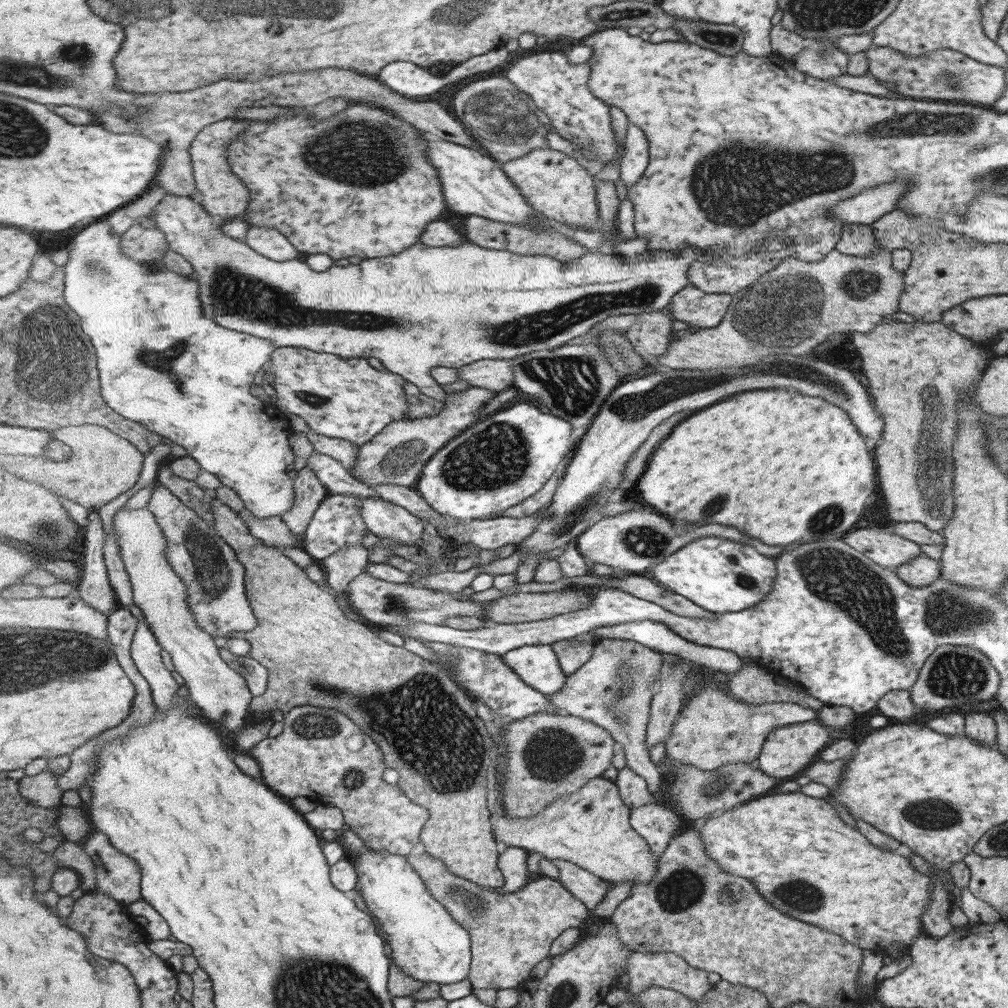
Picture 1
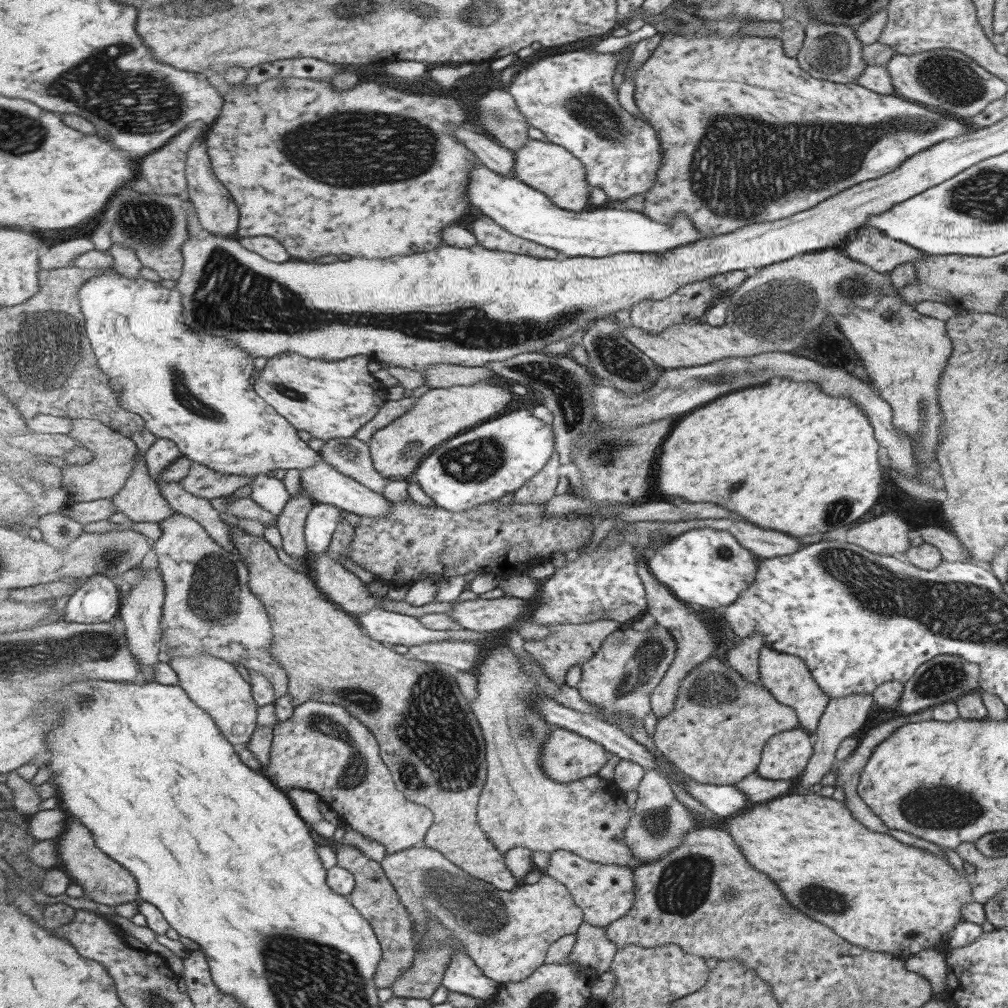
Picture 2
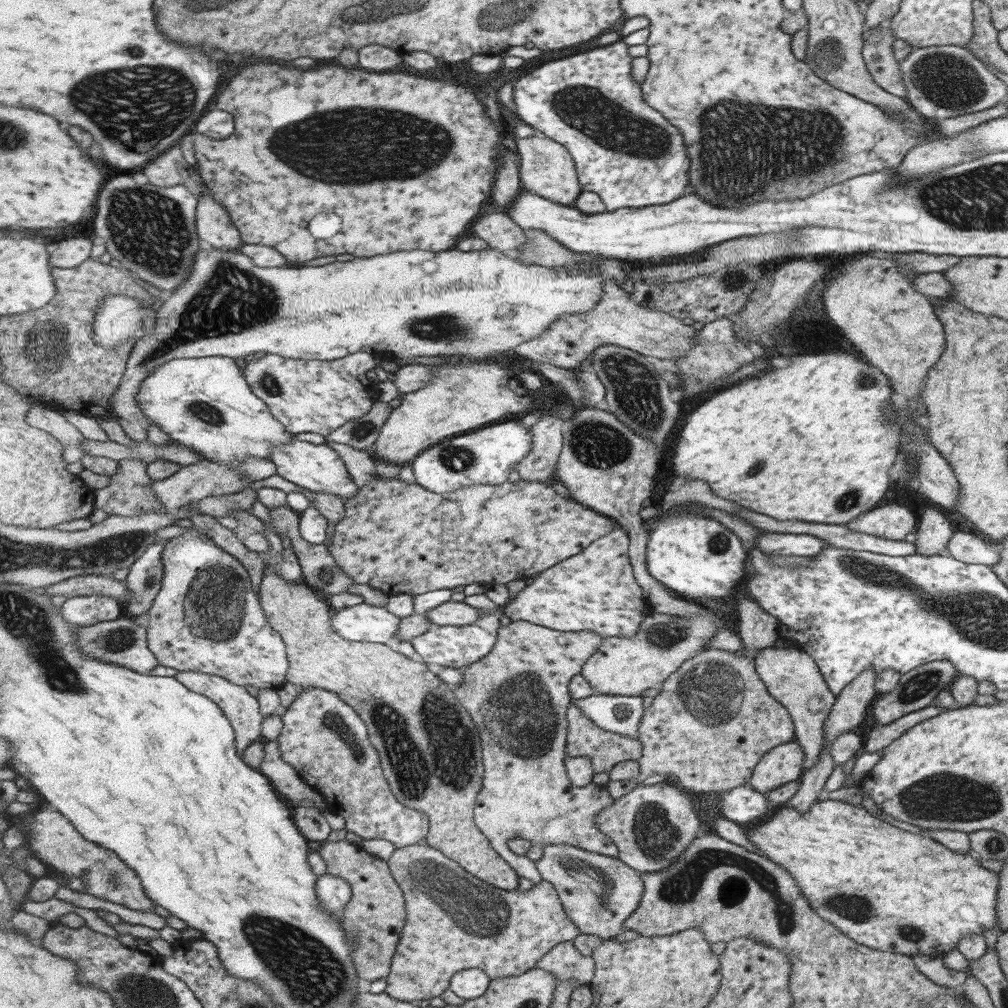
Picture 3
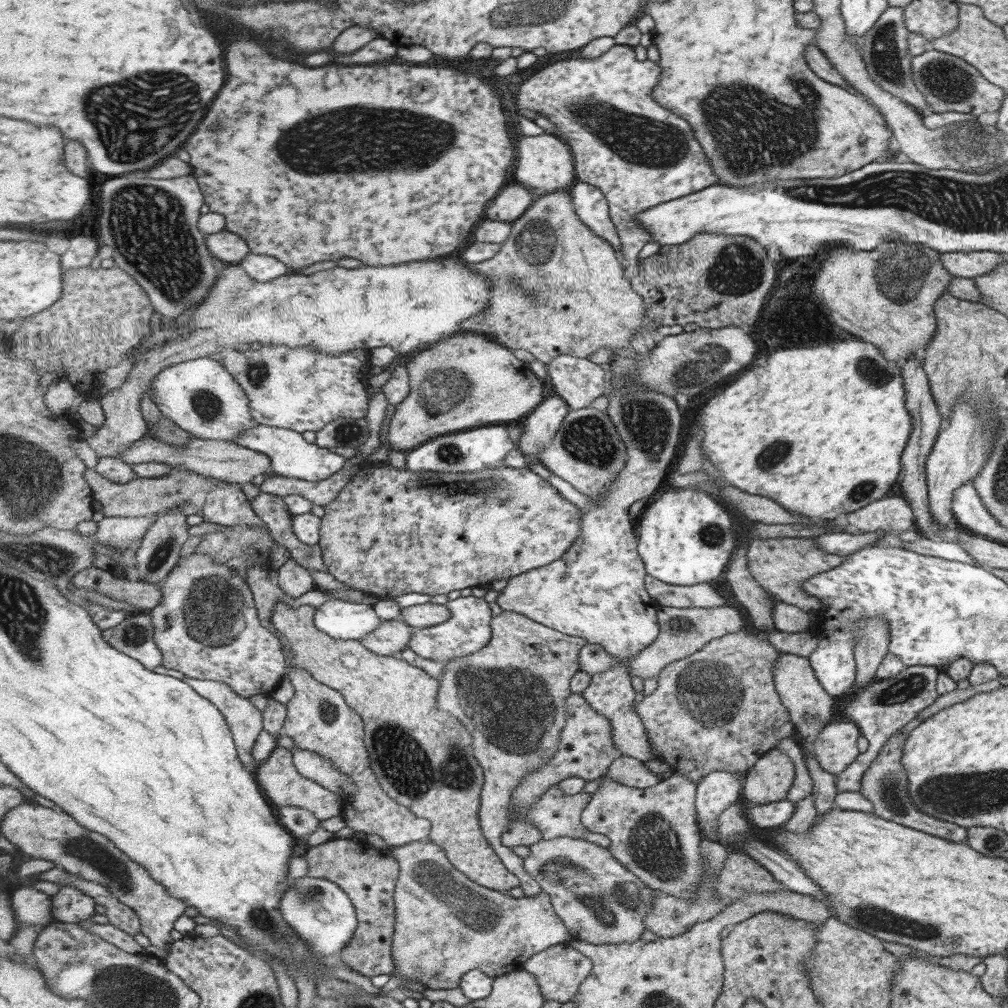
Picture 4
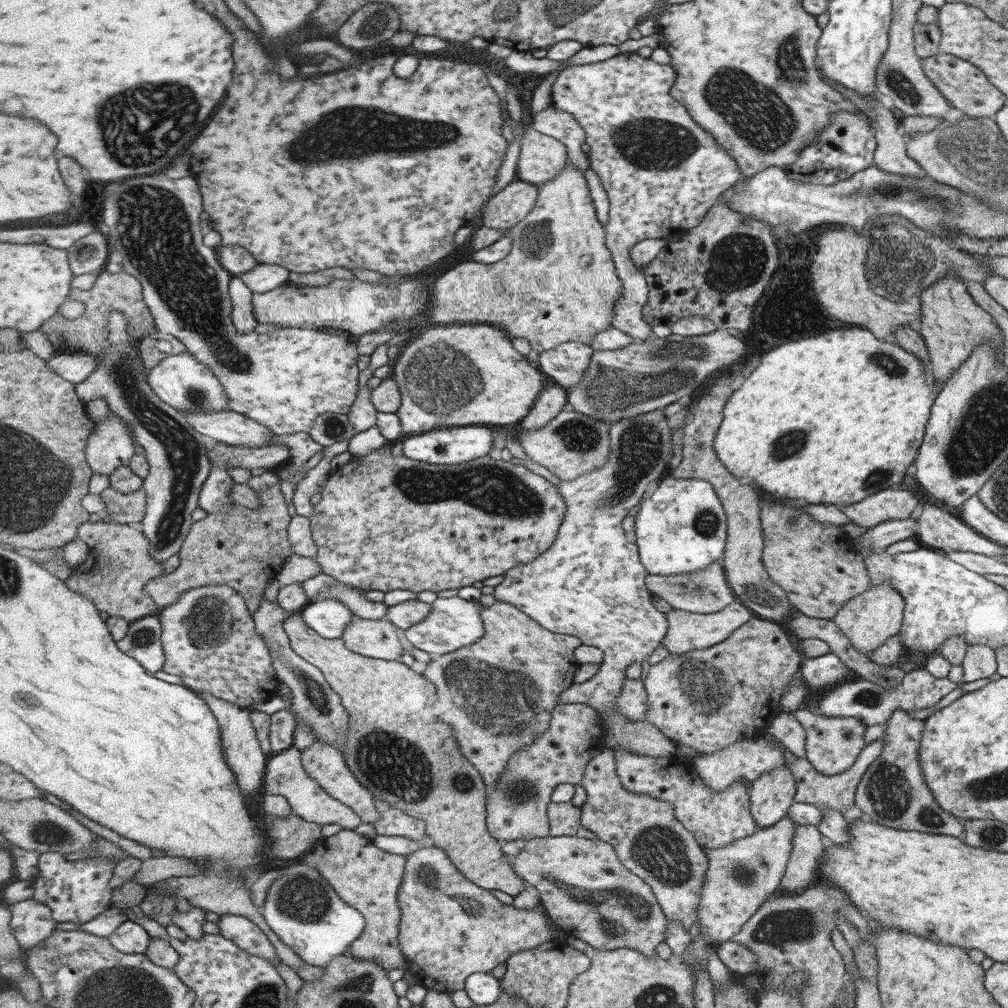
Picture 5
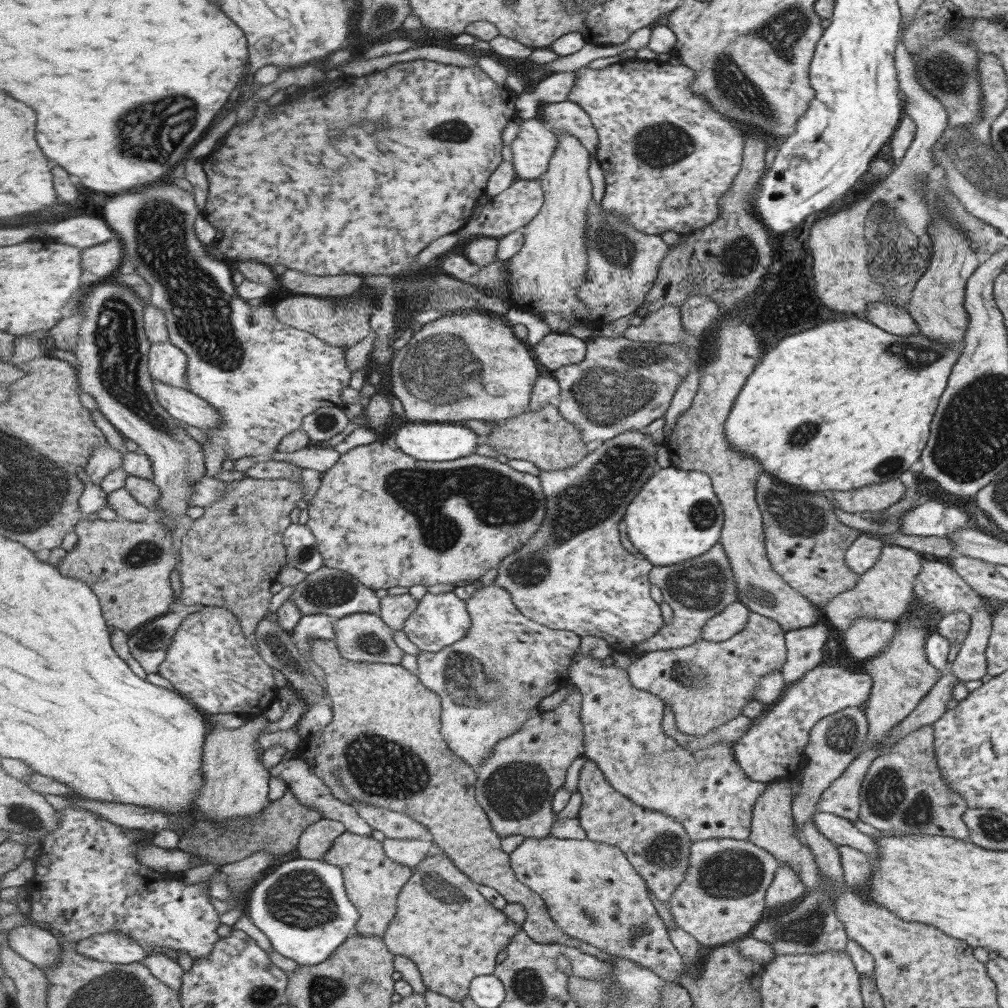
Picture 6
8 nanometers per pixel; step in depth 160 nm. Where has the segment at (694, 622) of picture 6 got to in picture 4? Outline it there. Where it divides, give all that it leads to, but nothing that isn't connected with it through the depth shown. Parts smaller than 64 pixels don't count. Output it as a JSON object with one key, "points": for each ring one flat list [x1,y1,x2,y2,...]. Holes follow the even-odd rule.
{"points":[[648,575,646,588,652,597,660,602,660,607,675,608,715,608,727,604,727,600,715,590,713,584,697,584,683,587,663,583]]}

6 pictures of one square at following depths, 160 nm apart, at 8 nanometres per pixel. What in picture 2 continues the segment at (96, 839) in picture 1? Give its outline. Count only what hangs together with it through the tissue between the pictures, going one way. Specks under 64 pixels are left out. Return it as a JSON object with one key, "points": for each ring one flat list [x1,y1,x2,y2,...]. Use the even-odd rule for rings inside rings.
{"points":[[72,819,66,831,57,840,58,860,67,868,75,883,81,886,83,895,91,901,108,906,119,906,140,897,138,880,119,861,99,848,94,834,79,821]]}

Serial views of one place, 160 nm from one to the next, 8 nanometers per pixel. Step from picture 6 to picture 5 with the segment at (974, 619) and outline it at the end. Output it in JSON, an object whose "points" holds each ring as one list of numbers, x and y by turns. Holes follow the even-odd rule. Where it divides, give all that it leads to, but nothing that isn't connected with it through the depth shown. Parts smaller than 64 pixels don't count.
{"points":[[967,644,962,657,963,683,987,680,996,672,994,651,986,644]]}

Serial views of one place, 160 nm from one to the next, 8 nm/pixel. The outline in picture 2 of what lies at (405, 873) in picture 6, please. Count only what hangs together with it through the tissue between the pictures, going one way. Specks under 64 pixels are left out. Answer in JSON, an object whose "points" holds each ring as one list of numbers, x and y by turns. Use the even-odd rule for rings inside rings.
{"points":[[337,844,337,858,339,866,349,869,356,878,356,887,347,898,355,908,359,909,362,916,374,926,374,932,382,945,383,959,379,971,375,975,375,984,379,990,393,988,393,985,403,977,416,960,414,920,408,908,402,903,399,893,386,875,382,863,371,860,364,852,350,844]]}

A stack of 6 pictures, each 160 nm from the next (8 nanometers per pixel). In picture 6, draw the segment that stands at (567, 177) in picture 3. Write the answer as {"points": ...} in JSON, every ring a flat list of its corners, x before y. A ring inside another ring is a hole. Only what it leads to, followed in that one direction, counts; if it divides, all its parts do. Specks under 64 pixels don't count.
{"points":[[541,118,523,120,516,138,510,144,518,178,542,178,550,168,558,144,557,134]]}

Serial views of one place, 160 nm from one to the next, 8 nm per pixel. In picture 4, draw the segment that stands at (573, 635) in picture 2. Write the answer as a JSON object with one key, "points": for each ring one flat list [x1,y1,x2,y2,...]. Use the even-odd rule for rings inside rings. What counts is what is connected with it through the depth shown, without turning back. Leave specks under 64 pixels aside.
{"points":[[507,610,494,617,492,630,494,638,485,648,475,654,446,662,443,674,439,677,441,680,439,702,443,702,439,704,439,709,463,721,474,736,474,751,487,776,479,811,484,835,506,867,520,878,524,894,537,896,542,893,543,886,526,869,526,859,519,856,513,848,502,843,502,836,512,823,510,810,514,810,513,794,523,782,523,775,542,768,559,750,562,732,567,724,566,704,573,693,571,682,581,670,580,654,588,640,580,636,568,635,539,621,531,620,531,617],[556,784,549,792,543,793,542,797,532,804,531,811,528,812,526,820,534,824,539,830,542,830,543,836,547,840,569,836,571,838,588,840,605,848,610,848,611,839,608,836,591,832,584,826,584,822,582,821,583,811,591,802,593,795,594,793,588,793,587,791,570,795,561,788,560,784]]}

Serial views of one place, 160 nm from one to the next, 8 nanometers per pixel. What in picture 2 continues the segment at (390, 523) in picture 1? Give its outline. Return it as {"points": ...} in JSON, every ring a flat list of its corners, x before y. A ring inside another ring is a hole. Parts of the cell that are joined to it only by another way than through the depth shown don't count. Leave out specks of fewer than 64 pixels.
{"points":[[321,456,321,460,319,460,315,467,299,470,299,474,303,487,310,492,310,495,317,503,337,506,343,511,357,515,359,518,383,518,391,513,391,502,385,496,337,471,333,465,327,463,323,456]]}

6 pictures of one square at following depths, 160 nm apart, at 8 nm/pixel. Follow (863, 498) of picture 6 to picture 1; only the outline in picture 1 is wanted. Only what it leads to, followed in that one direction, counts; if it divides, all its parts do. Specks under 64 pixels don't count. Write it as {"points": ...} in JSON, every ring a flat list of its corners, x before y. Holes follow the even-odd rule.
{"points":[[883,526,854,527,841,540,883,567,896,568,915,556,923,555,918,544,893,534]]}

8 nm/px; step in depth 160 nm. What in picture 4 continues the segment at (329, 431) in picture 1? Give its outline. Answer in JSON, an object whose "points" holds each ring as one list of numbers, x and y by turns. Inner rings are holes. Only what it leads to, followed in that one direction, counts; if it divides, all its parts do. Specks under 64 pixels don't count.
{"points":[[265,344,255,352,235,352,222,346,215,356,231,371,242,384,250,398,255,420,267,426,278,426,303,433,319,432,330,422,338,418,365,418,369,412,369,396,367,396,367,376,363,376,361,384,361,354,363,354,363,370,369,364,369,349,358,348,343,354,324,354,312,346,285,346,282,344]]}

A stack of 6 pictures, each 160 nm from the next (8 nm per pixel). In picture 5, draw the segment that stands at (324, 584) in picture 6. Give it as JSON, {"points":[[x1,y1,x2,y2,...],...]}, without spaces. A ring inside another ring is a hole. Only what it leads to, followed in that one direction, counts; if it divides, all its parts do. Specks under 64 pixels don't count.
{"points":[[337,582,337,585,326,588,326,592,322,592,319,598,312,601,322,601,325,599,342,600,352,611,361,618,367,620,386,619,390,606,384,602,371,602,365,595,364,591,359,588,345,585]]}

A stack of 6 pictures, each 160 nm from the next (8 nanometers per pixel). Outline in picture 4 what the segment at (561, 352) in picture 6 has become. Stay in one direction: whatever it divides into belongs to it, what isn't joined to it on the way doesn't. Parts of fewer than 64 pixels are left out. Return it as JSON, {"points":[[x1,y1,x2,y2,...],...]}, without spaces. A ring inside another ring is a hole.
{"points":[[560,354,545,364,557,395,564,398,571,410,591,406,599,396,608,393,607,413,616,424,619,436,627,446,627,467,604,494,591,497,593,506,583,512,582,536,559,560,547,566,515,576,499,592,498,606,518,612,571,636,580,636,591,644,602,644,616,660,607,672,596,674,582,695,614,728,614,739,624,756,639,760,658,759,658,752,648,739,641,718,637,716,634,698,638,692,631,684,630,658,637,656,660,635,658,621,660,602,646,588,646,564,638,551,639,537,633,531,629,510,653,496,667,476,667,468,675,458,681,440,683,414,675,398,654,391,632,378,638,360,614,355,608,367,587,358]]}

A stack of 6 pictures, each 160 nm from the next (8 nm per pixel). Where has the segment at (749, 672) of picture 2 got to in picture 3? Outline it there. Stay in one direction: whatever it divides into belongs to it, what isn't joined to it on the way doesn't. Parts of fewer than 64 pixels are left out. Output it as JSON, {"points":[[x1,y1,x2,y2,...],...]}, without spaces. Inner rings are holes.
{"points":[[739,584,739,592,736,592,739,616,736,632,742,640,742,649,737,653,754,656,762,648,773,647,779,639,778,620,750,600,746,589,745,585]]}

